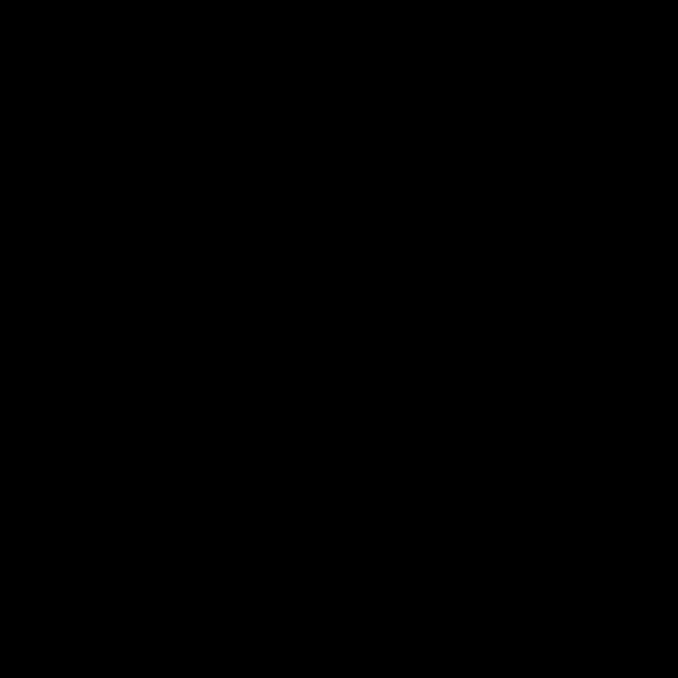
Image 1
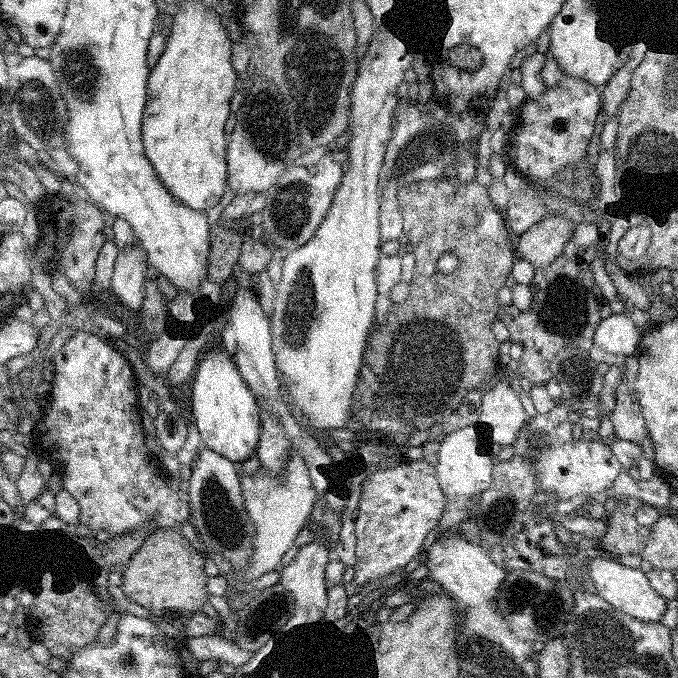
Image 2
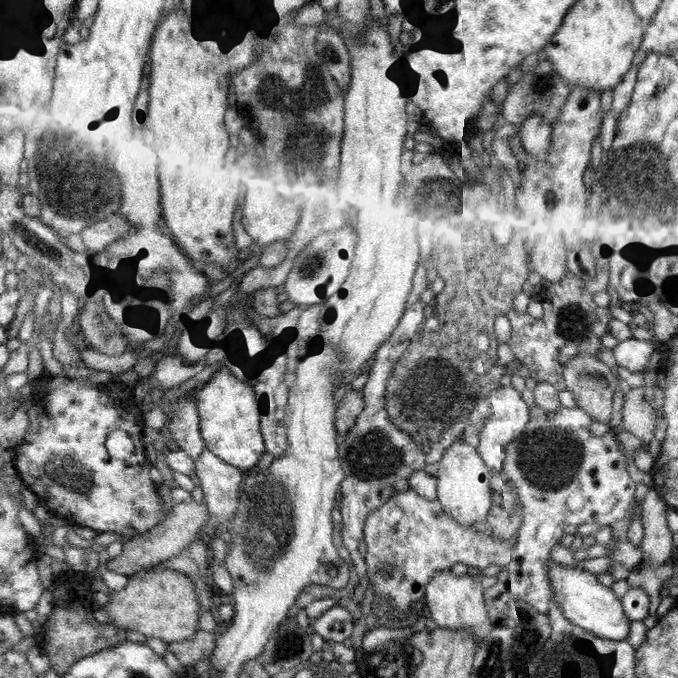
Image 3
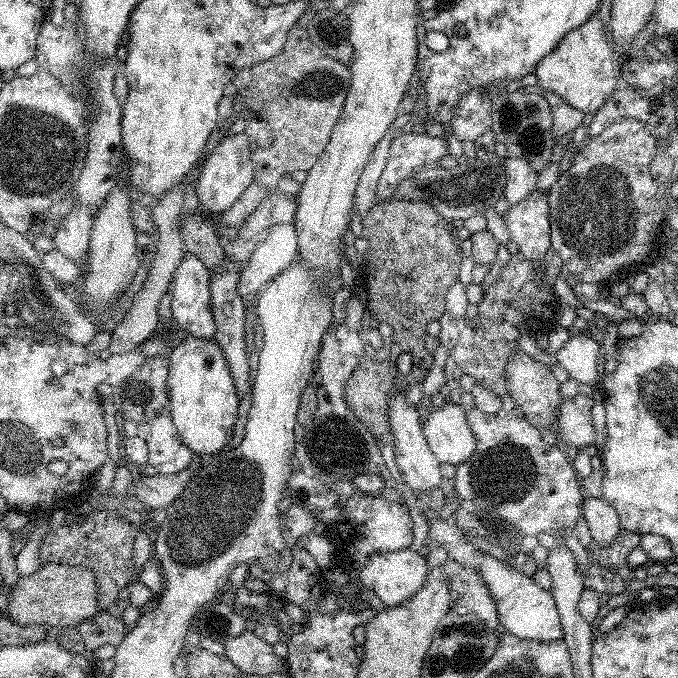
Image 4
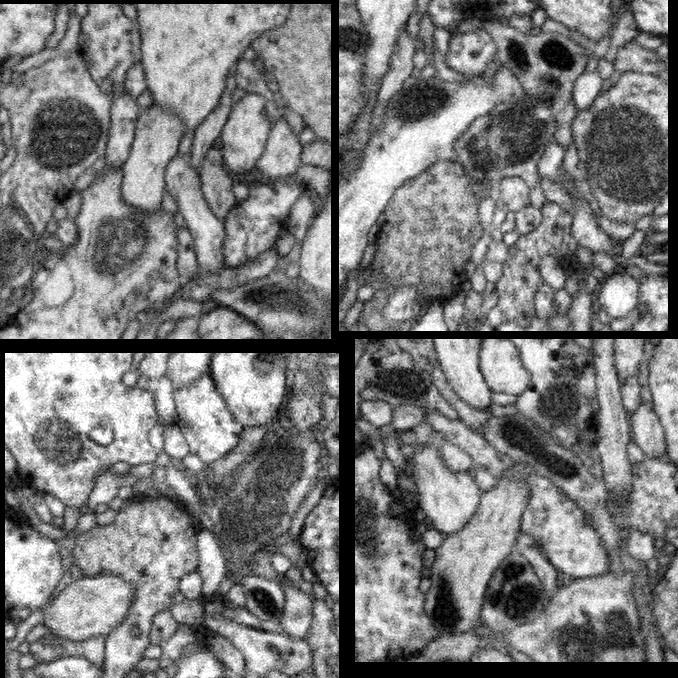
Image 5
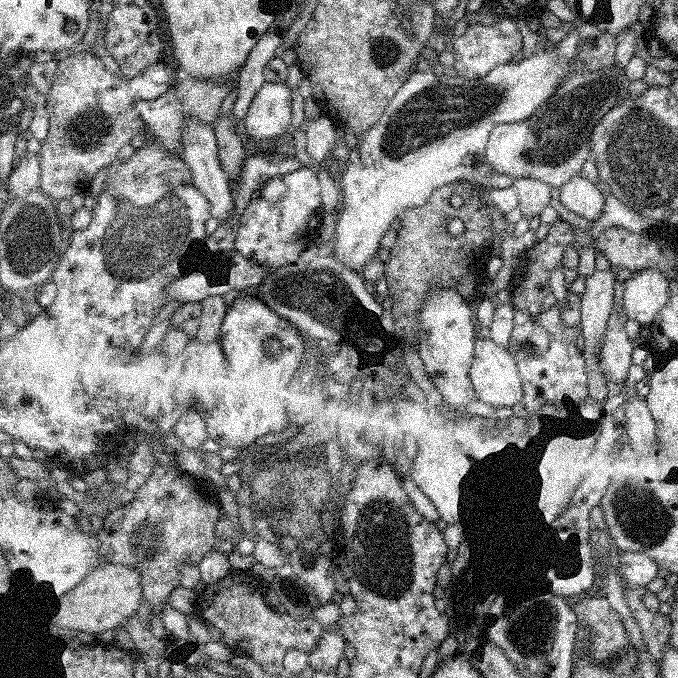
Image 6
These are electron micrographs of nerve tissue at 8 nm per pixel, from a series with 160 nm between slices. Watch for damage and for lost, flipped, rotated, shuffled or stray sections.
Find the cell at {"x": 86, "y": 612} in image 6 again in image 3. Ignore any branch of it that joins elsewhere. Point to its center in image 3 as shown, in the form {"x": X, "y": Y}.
{"x": 162, "y": 606}

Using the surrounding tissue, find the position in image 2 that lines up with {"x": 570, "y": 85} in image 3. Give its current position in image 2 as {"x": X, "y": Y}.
{"x": 575, "y": 60}

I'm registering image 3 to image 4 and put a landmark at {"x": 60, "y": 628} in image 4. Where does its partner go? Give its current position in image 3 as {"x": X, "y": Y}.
{"x": 141, "y": 639}

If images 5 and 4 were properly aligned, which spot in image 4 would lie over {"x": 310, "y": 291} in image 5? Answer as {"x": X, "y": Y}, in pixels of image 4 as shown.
{"x": 283, "y": 318}

